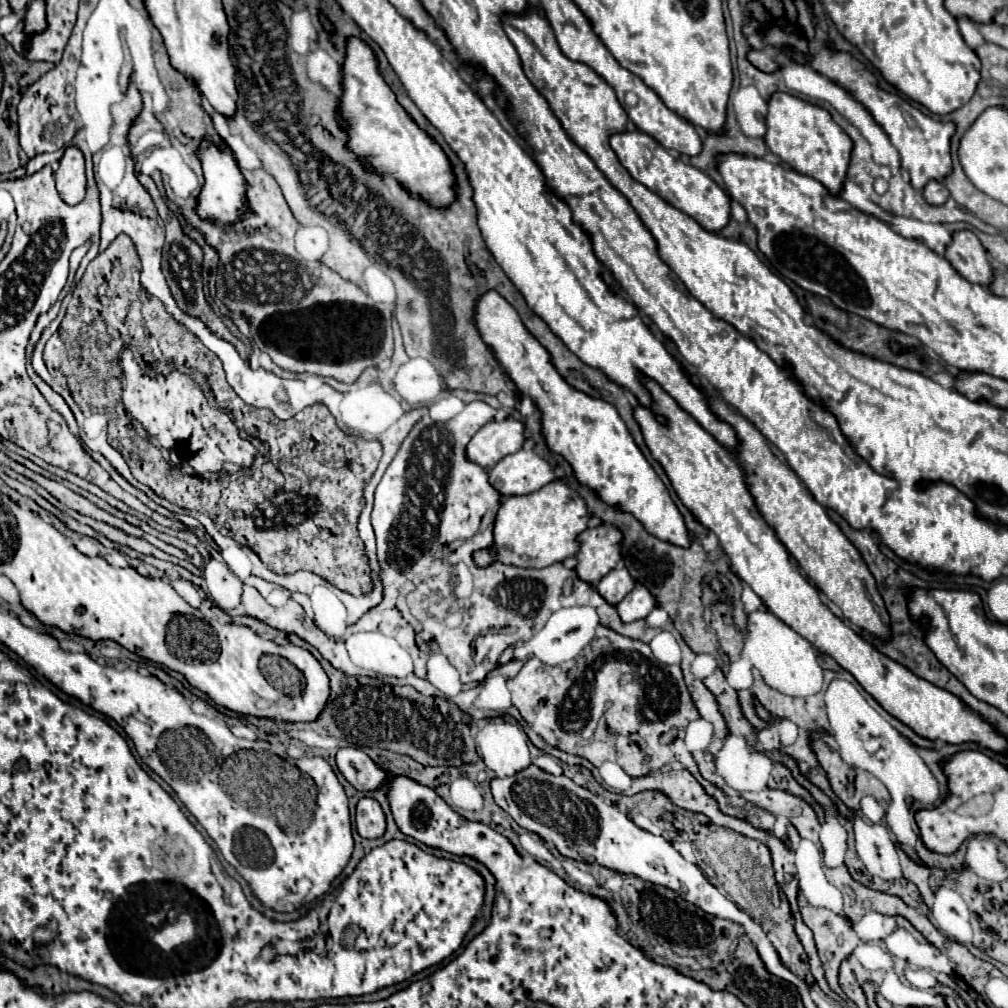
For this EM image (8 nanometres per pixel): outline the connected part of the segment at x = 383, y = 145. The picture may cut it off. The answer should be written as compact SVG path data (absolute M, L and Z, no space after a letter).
M360 38L346 40L346 56L340 70L342 96L338 100L340 128L348 134L348 150L378 176L392 176L406 192L416 194L430 206L442 210L456 202L456 176L446 152L434 142L410 114L398 104L394 92L378 72L374 50Z

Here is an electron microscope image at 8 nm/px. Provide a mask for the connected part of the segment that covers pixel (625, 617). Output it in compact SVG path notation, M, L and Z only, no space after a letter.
M636 584L634 590L616 606L620 620L626 624L648 616L654 608L656 608L654 596L650 596L650 592L646 592L646 588L642 588L642 584Z

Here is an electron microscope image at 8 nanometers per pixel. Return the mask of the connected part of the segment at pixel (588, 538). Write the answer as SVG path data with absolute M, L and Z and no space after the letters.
M596 526L588 528L578 536L580 548L576 552L576 574L580 580L588 584L596 584L602 576L606 576L620 562L618 544L622 542L622 534L618 528Z

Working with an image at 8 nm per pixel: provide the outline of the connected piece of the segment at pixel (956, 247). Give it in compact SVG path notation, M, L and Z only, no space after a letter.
M958 230L952 234L944 258L954 264L954 268L970 282L988 286L994 278L994 270L986 258L986 250L970 230Z

